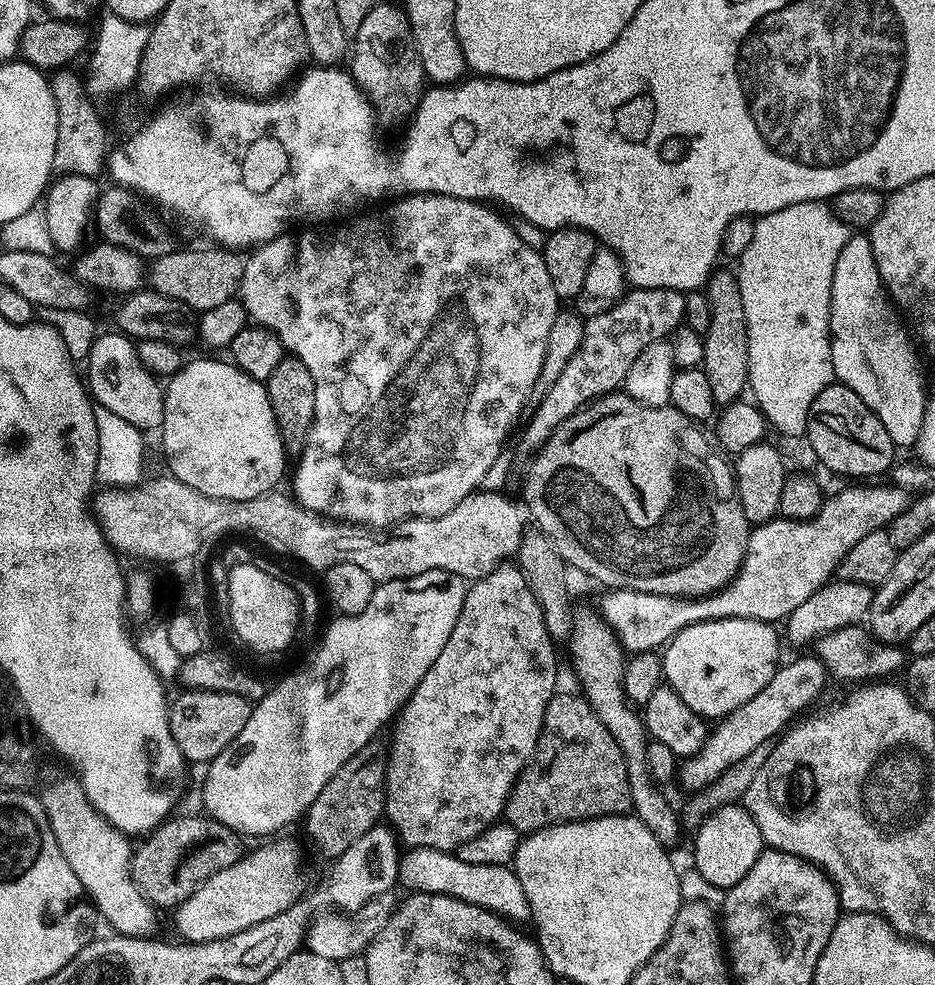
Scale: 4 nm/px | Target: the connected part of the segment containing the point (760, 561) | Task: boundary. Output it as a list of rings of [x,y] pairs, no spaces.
[[[887,486],[888,488],[844,488],[837,496],[829,495],[825,499],[824,504],[820,508],[820,513],[813,520],[786,520],[777,518],[771,520],[768,524],[755,525],[748,533],[748,545],[746,546],[746,554],[744,561],[741,562],[740,568],[736,571],[736,577],[725,586],[719,588],[716,592],[709,592],[706,596],[697,596],[689,598],[687,596],[663,596],[662,594],[646,594],[645,592],[635,592],[629,588],[618,588],[615,590],[605,591],[604,597],[600,600],[600,612],[604,624],[611,629],[611,632],[618,641],[621,649],[625,653],[635,654],[637,652],[655,652],[663,649],[672,637],[679,634],[686,626],[694,626],[701,624],[707,620],[725,620],[726,618],[746,618],[747,620],[766,620],[769,622],[783,621],[791,612],[798,610],[798,606],[802,606],[802,602],[806,602],[806,598],[810,598],[810,594],[817,592],[823,584],[829,583],[833,579],[834,573],[839,569],[840,563],[846,558],[846,554],[850,554],[850,550],[854,550],[854,546],[858,546],[858,542],[862,542],[862,538],[866,538],[866,534],[874,534],[875,532],[887,529],[888,523],[892,521],[902,510],[908,508],[910,496],[903,488],[895,486]]]

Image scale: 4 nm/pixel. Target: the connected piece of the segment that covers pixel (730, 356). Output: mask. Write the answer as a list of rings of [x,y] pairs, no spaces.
[[[713,271],[706,285],[706,295],[710,302],[710,330],[704,335],[703,370],[710,378],[710,390],[714,390],[717,405],[735,404],[745,395],[748,383],[748,327],[746,326],[746,306],[742,306],[742,290],[731,271]]]

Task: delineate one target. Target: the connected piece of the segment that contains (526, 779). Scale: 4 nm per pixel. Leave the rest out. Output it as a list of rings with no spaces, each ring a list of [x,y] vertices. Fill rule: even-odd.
[[[557,691],[550,698],[544,715],[544,725],[538,738],[536,753],[520,772],[508,804],[504,807],[503,819],[522,834],[537,832],[552,824],[567,824],[570,820],[597,820],[600,816],[622,816],[632,812],[630,778],[626,770],[626,758],[614,742],[614,734],[602,726],[594,710],[583,695]]]

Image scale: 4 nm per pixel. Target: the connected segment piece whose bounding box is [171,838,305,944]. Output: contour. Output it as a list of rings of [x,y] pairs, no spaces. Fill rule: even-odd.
[[[284,838],[263,843],[266,845],[249,856],[241,855],[238,862],[210,874],[190,898],[177,904],[171,913],[172,924],[180,935],[177,937],[190,944],[224,940],[250,926],[258,926],[258,922],[266,922],[266,918],[274,918],[274,914],[282,914],[282,910],[301,899],[305,888],[298,874],[300,854],[294,841],[280,839]]]

